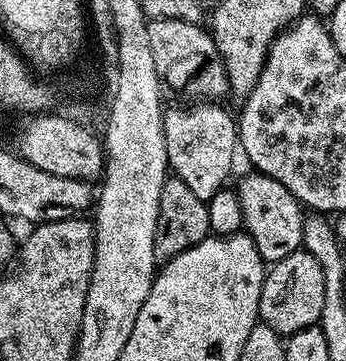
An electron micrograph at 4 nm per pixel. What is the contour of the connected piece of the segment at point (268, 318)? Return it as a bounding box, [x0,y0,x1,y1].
[260,249,325,337]

